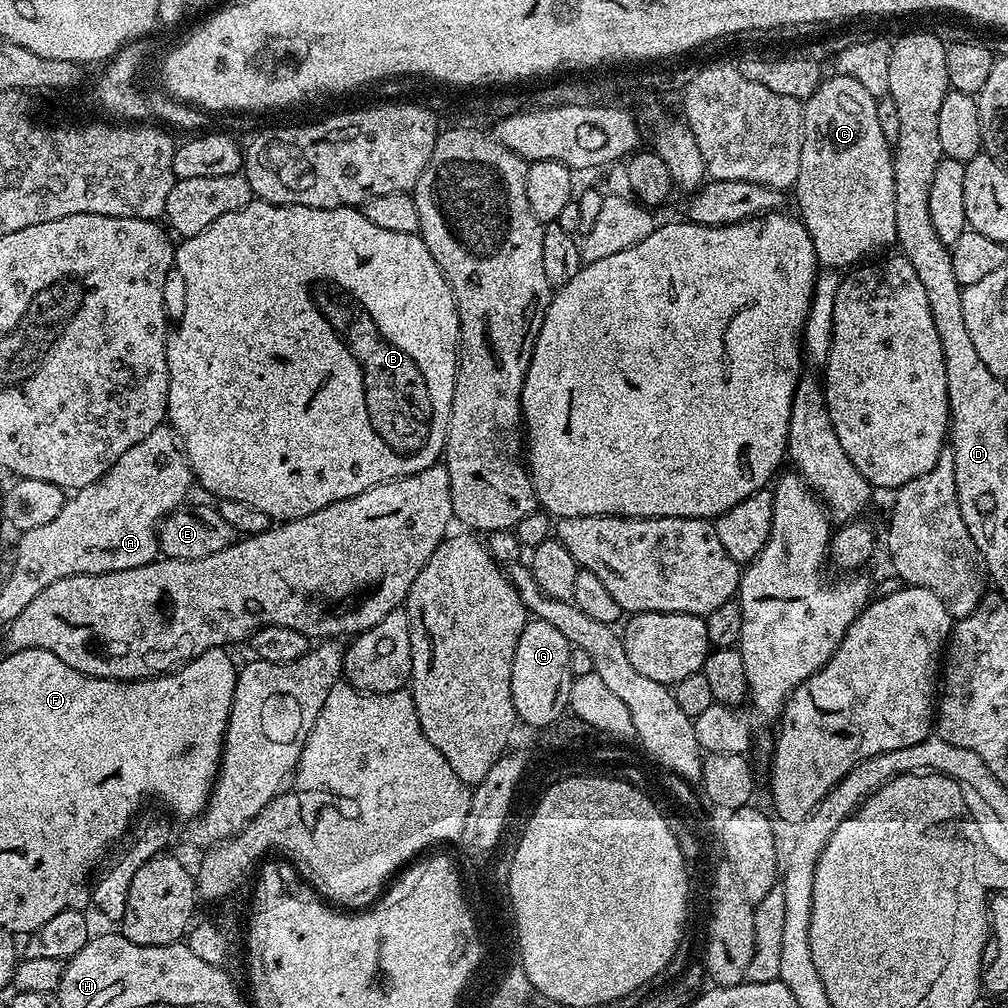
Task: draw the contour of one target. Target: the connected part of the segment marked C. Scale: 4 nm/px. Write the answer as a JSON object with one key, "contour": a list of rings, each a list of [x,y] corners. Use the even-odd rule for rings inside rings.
{"contour":[[[841,73],[833,74],[834,76],[823,79],[818,90],[811,95],[810,99],[806,100],[803,114],[803,144],[802,155],[799,163],[799,174],[793,184],[793,193],[796,192],[796,202],[798,204],[798,216],[804,223],[804,228],[811,234],[814,242],[813,255],[819,265],[827,269],[846,270],[864,259],[873,257],[870,256],[889,245],[892,246],[896,241],[895,225],[895,207],[894,207],[894,178],[893,178],[893,162],[891,145],[884,136],[879,125],[878,117],[876,117],[877,97],[874,97],[858,82],[858,80],[848,77]]]}

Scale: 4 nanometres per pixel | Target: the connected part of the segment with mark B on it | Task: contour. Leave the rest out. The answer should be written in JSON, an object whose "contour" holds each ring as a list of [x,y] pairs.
{"contour":[[[254,198],[242,210],[234,210],[230,214],[222,214],[202,234],[185,236],[174,248],[174,272],[184,283],[184,309],[180,312],[180,325],[171,329],[168,345],[166,346],[166,362],[168,363],[168,415],[167,423],[176,431],[183,447],[188,464],[192,467],[192,474],[197,485],[200,484],[220,500],[246,502],[246,506],[254,506],[266,513],[273,522],[297,520],[306,518],[306,514],[314,514],[326,506],[339,500],[354,498],[366,490],[388,480],[401,480],[407,476],[418,474],[426,470],[431,464],[441,459],[444,450],[444,439],[452,413],[452,399],[456,385],[456,366],[458,363],[458,349],[460,346],[460,319],[456,309],[456,299],[444,277],[444,271],[434,262],[434,254],[426,246],[426,242],[415,232],[398,234],[394,230],[382,230],[382,226],[374,226],[370,218],[366,218],[359,207],[355,208],[311,208],[301,204],[272,204],[269,200]]]}

